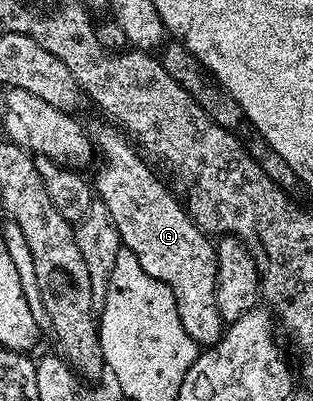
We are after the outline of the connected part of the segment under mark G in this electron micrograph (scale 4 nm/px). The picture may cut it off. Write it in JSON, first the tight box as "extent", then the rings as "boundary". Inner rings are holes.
{"extent":[92,123,224,345],"boundary":[[[106,123],[92,131],[97,150],[106,154],[106,164],[92,176],[93,190],[108,209],[123,248],[134,254],[148,277],[156,277],[172,289],[172,297],[176,297],[176,313],[180,313],[184,333],[188,333],[196,344],[213,345],[222,338],[224,330],[220,309],[216,305],[215,244],[211,236],[201,231],[186,214],[179,196],[173,190],[170,192],[150,172],[135,144],[115,126]]]}

